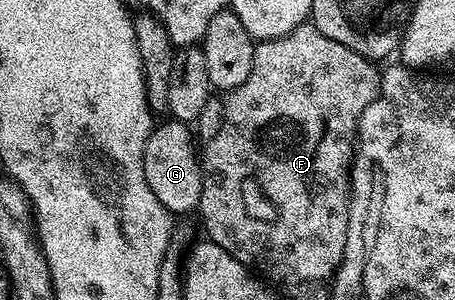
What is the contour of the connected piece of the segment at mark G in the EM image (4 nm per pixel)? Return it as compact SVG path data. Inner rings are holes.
M164 119L153 128L144 148L144 174L150 191L158 195L158 203L173 215L188 213L197 208L204 190L202 157L198 152L198 141L193 130L183 121ZM197 145L197 149L196 149Z

